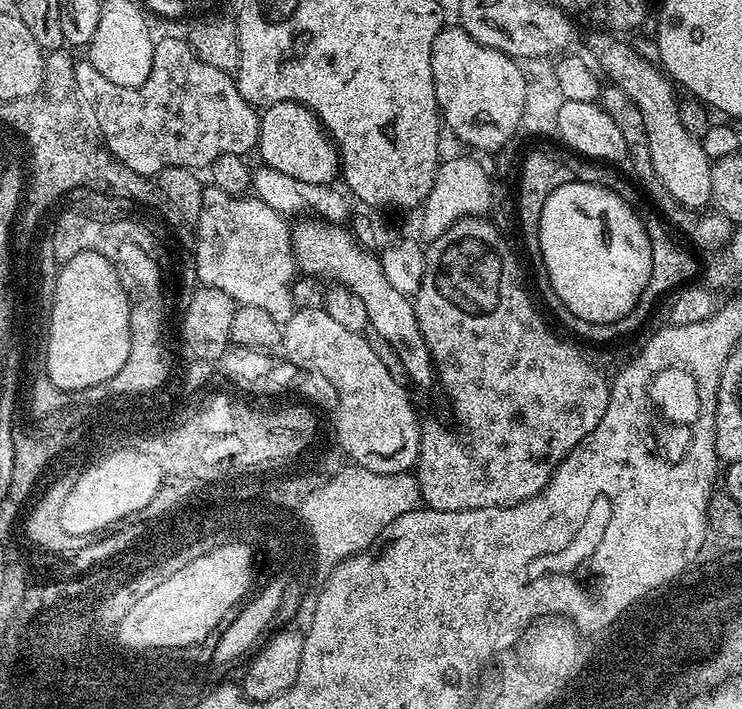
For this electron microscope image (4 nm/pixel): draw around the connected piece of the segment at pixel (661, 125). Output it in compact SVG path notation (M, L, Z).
M599 31L588 40L589 50L596 55L595 67L605 77L608 75L615 87L626 90L634 106L638 106L646 126L652 171L678 204L695 210L707 209L712 204L713 161L708 159L701 141L692 136L686 126L682 126L677 89L673 81L655 63L652 65L650 61L643 60L630 45L623 44L623 39Z

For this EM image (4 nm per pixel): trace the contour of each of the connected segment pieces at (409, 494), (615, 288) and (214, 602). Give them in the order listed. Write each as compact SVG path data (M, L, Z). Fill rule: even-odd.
M359 466L341 468L340 472L329 475L324 482L324 492L316 490L312 504L308 504L308 524L312 524L312 532L316 532L320 560L331 570L351 556L369 551L399 516L420 503L420 487L415 475L374 474L374 470Z
M573 178L568 183L558 186L558 190L554 190L554 194L550 194L550 198L546 198L546 206L542 206L540 260L542 265L544 264L543 275L550 282L556 299L564 303L566 310L570 310L570 314L574 314L591 324L613 324L615 320L621 320L626 314L630 314L630 310L634 310L634 306L640 301L640 295L646 290L646 282L650 282L650 274L652 273L650 242L642 222L636 216L636 211L617 192L612 191L611 187L604 185L603 188L600 184L587 184L586 181L579 180L579 178Z
M227 547L204 560L197 560L180 570L168 584L161 585L151 594L145 594L144 600L130 609L130 617L122 620L115 643L124 648L133 648L136 654L147 653L144 652L147 648L181 650L200 643L226 620L226 614L232 607L235 609L241 603L246 594L244 584L249 584L248 555L242 554L242 550Z

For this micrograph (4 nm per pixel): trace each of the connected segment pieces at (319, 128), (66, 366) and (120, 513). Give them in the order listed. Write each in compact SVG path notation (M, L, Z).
M283 100L267 105L260 112L260 143L258 153L266 167L288 174L301 182L331 185L341 175L340 153L332 137L317 116L305 104Z
M83 252L74 258L63 261L57 274L56 308L50 321L48 349L46 350L46 370L50 382L64 391L85 390L87 387L99 388L107 385L122 370L130 354L130 310L131 303L124 284L116 268L102 254Z
M127 451L120 456L109 454L93 461L88 468L88 476L77 475L73 479L70 494L62 506L63 528L70 534L89 538L108 530L103 528L108 528L111 524L119 525L135 517L135 512L143 513L150 506L150 500L166 482L166 475L154 458L135 457Z

